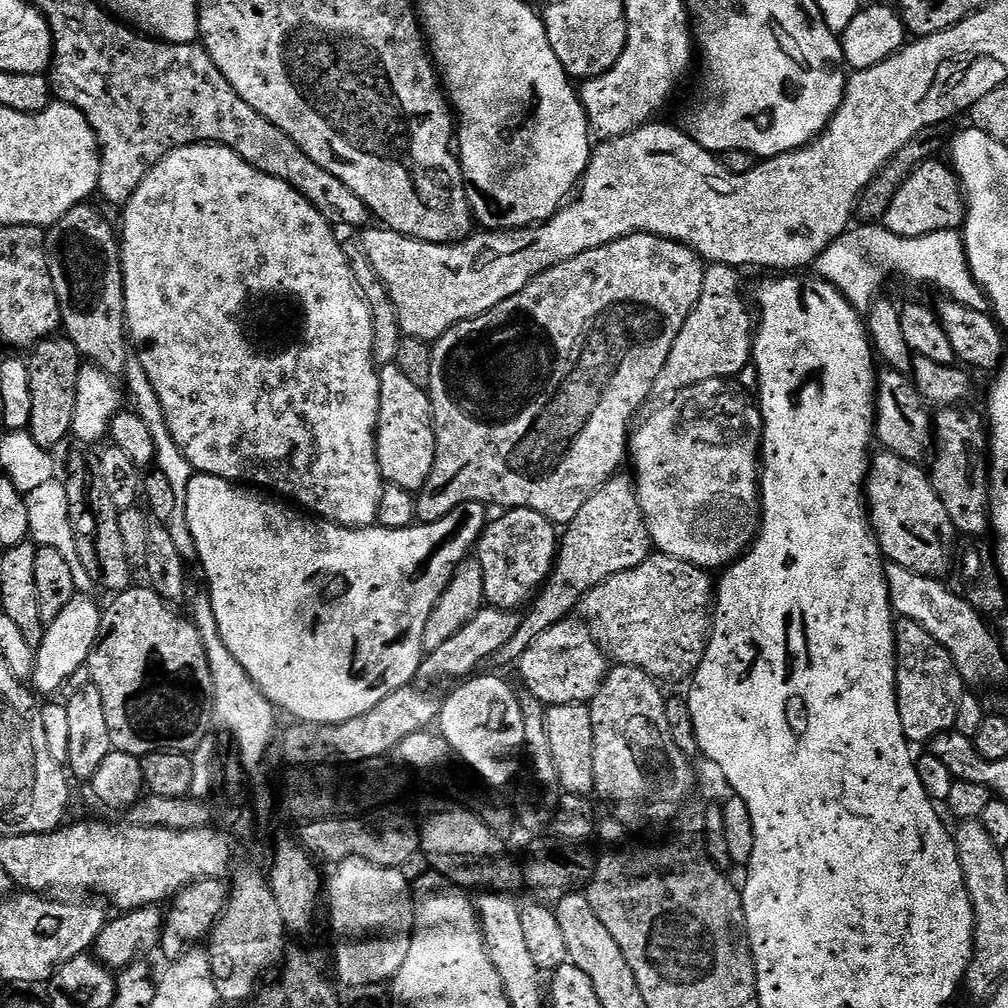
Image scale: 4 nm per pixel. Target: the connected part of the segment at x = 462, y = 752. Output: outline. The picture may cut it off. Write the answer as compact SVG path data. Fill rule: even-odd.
M473 675L456 686L460 688L454 689L448 697L446 695L443 697L440 705L438 731L446 738L446 742L450 742L450 746L456 751L461 761L479 779L481 776L486 783L493 784L496 788L504 788L508 783L511 785L517 779L518 760L516 764L516 755L521 755L524 747L524 719L520 709L520 696L512 693L512 688L506 681L499 680L496 676L484 675Z

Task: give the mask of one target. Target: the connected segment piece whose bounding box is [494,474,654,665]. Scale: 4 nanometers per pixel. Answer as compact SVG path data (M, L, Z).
M624 475L611 476L597 492L590 494L590 498L586 498L586 506L582 506L582 510L578 510L578 514L574 514L574 518L563 529L558 540L556 563L552 566L552 573L549 574L544 587L531 601L530 607L521 615L520 628L514 634L514 638L510 638L510 642L506 642L502 650L498 650L494 657L495 663L515 665L520 656L526 654L530 642L535 642L541 634L546 634L550 626L569 619L579 609L581 598L590 590L594 590L594 586L606 582L606 578L614 578L614 574L634 570L634 566L646 562L649 556L653 555L654 545L648 533L648 523L644 521L640 509L640 500L636 497L633 477Z

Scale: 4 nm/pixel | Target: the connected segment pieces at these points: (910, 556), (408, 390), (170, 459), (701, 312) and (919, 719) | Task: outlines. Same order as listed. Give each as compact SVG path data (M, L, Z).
M877 451L871 457L866 481L868 514L880 551L891 563L923 576L940 578L957 559L958 533L942 498L934 490L929 473L920 468L923 467L919 463L898 458L893 452Z
M385 364L380 373L380 409L376 423L376 453L380 473L387 483L419 493L434 470L436 429L432 422L432 403L425 389L414 386L397 364Z
M129 355L123 375L128 376L128 388L126 384L126 392L132 395L131 407L142 418L142 422L146 422L147 429L150 430L150 438L154 438L154 450L156 451L155 467L162 474L166 474L166 479L170 482L170 487L174 490L174 514L170 514L170 518L166 521L170 530L170 538L174 538L174 546L178 549L178 554L182 554L185 562L196 560L196 547L194 546L194 534L190 534L190 522L186 522L186 490L190 486L193 478L192 467L190 462L186 462L186 454L182 454L182 450L178 450L178 442L174 442L174 434L170 434L170 426L166 422L166 414L162 414L162 402L158 402L158 394L154 394L154 386L150 386L150 377L146 375L146 366L142 366L139 356Z
M709 263L705 267L698 306L690 318L686 318L686 326L682 326L678 338L674 338L674 350L670 350L670 358L656 379L656 396L668 398L698 382L739 377L740 372L750 364L754 312L750 304L748 309L740 293L740 276L741 273L728 264Z
M901 619L894 628L896 634L896 701L898 714L902 718L904 736L913 744L927 745L935 736L950 732L956 726L956 707L965 695L966 685L950 654L918 622Z

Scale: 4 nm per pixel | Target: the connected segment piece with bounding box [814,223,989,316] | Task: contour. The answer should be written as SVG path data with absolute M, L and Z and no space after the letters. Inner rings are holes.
M879 223L851 227L842 233L823 251L814 265L815 273L822 280L830 282L847 298L857 313L866 316L876 303L880 282L870 278L872 272L867 268L868 258L876 257L892 272L905 276L908 280L921 280L933 284L947 299L956 300L962 306L979 312L989 307L984 289L972 276L968 265L964 238L959 231L938 230L918 238L906 238L890 231Z

